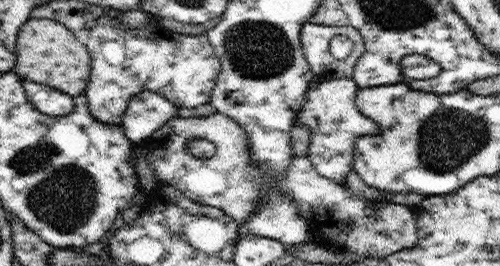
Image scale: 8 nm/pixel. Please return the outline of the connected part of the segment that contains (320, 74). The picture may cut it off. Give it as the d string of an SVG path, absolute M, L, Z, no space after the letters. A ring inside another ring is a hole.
M305 22L300 31L303 53L315 74L316 82L330 80L353 79L356 61L365 51L362 35L357 28L350 24L341 27ZM345 34L353 40L350 54L344 60L332 56L329 49L333 36Z

